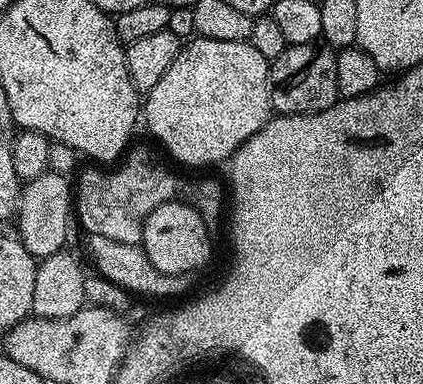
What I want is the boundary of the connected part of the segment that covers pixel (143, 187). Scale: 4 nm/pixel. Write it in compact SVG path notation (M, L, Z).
M144 146L138 147L137 150L129 149L123 155L122 161L111 168L101 168L96 164L89 165L89 167L89 170L81 169L75 179L77 182L74 182L74 218L77 223L80 221L81 228L86 232L85 235L106 236L110 240L118 240L118 244L137 244L143 239L144 221L150 216L150 212L154 212L158 204L167 202L185 202L188 206L194 207L209 228L216 228L220 217L223 214L225 217L225 187L223 190L212 178L204 178L199 182L196 178L183 178L182 175L167 170Z

